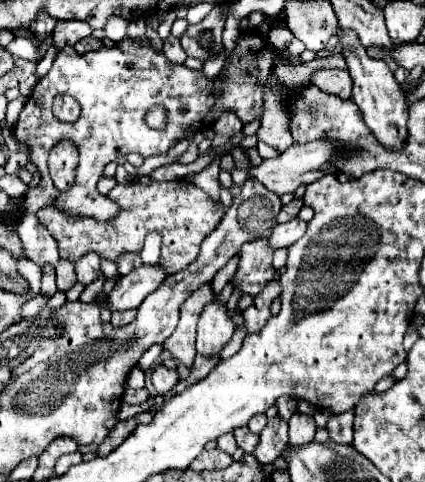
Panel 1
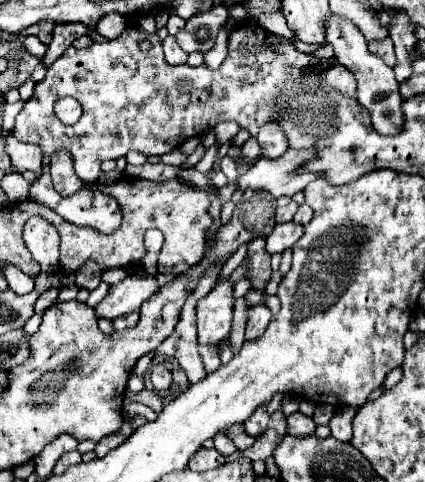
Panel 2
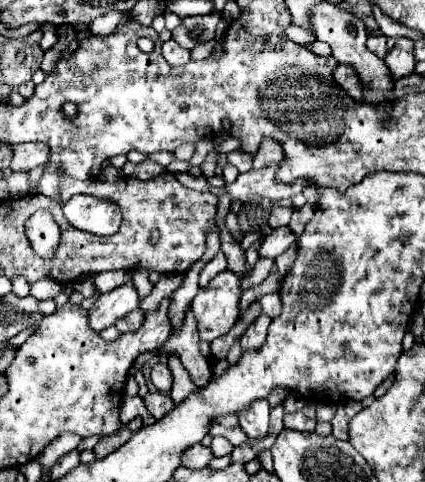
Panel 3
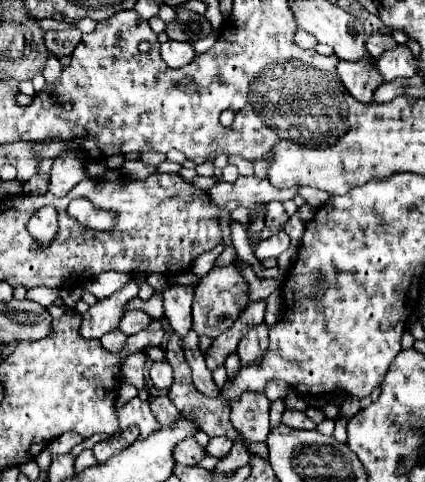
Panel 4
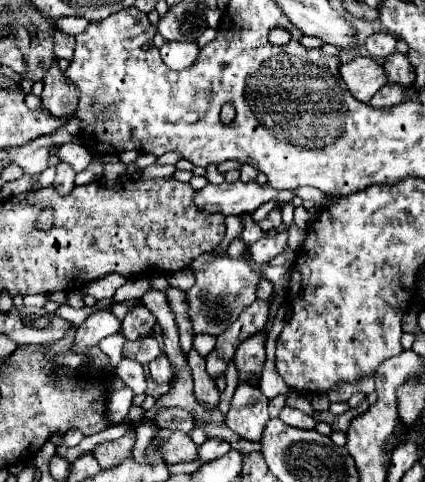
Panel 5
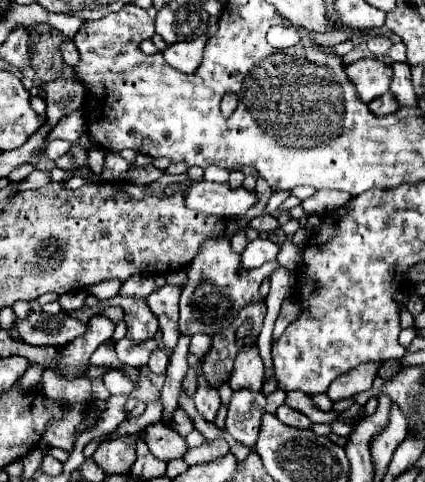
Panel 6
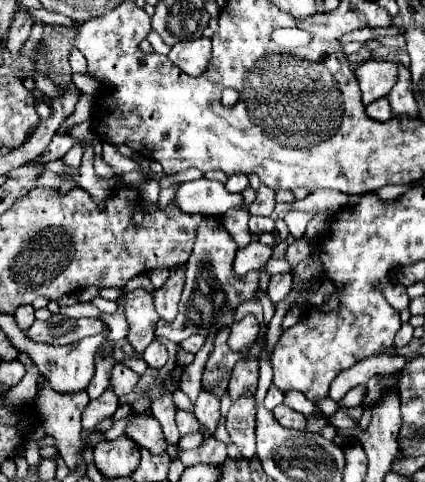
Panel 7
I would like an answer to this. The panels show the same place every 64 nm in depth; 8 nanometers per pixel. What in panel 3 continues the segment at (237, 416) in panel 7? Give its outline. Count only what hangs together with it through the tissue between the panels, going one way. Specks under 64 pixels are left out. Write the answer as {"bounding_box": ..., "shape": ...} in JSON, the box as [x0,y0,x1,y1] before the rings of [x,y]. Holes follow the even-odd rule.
{"bounding_box":[238,400,270,440],"shape":[[[256,400],[256,404],[248,408],[248,412],[240,412],[238,426],[246,432],[250,440],[258,440],[268,434],[268,416],[270,416],[268,400]]]}

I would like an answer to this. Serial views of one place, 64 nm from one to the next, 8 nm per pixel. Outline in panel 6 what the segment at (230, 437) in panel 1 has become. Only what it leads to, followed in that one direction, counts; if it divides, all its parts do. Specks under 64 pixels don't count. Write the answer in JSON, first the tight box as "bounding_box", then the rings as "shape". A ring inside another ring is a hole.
{"bounding_box":[184,438,228,466],"shape":[[[218,438],[218,440],[206,440],[202,446],[188,450],[188,456],[184,456],[184,462],[188,466],[200,464],[200,462],[212,462],[218,458],[224,458],[228,454],[228,442]]]}

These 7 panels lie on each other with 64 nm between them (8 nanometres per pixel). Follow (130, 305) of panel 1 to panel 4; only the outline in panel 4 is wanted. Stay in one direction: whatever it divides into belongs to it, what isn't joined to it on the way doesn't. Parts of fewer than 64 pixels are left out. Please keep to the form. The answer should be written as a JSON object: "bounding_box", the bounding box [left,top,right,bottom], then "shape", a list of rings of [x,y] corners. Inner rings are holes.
{"bounding_box":[80,278,138,340],"shape":[[[132,278],[124,288],[116,290],[112,296],[98,300],[90,310],[82,316],[80,336],[86,336],[86,340],[100,340],[106,332],[112,332],[118,328],[118,322],[122,318],[122,308],[126,302],[130,302],[134,296],[138,296],[138,285]]]}

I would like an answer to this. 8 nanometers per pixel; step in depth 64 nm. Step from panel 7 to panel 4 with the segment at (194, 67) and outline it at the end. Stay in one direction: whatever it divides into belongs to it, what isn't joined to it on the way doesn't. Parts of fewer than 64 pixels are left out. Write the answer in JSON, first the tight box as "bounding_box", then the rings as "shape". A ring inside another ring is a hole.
{"bounding_box":[162,40,196,68],"shape":[[[168,40],[162,44],[162,60],[170,66],[170,68],[182,68],[186,64],[190,64],[194,60],[196,52],[192,44],[180,44],[174,40]]]}

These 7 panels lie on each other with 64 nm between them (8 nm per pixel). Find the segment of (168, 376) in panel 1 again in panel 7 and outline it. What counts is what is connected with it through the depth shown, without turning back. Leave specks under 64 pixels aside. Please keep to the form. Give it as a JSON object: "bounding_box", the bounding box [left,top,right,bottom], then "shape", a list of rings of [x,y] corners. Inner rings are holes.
{"bounding_box":[142,340,168,370],"shape":[[[154,340],[154,342],[144,350],[142,358],[148,362],[148,366],[150,366],[150,368],[160,370],[160,368],[166,364],[166,360],[168,360],[168,352],[166,352],[166,348],[164,348],[164,344],[162,344],[162,342]]]}

